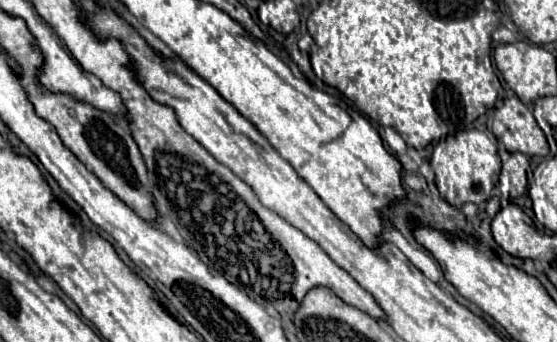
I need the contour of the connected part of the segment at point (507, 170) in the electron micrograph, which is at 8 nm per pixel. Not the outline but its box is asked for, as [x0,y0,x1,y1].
[499,152,530,201]

